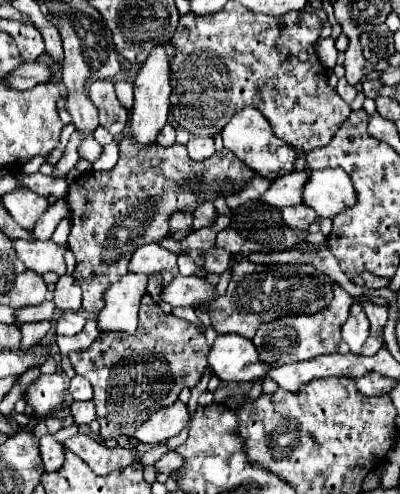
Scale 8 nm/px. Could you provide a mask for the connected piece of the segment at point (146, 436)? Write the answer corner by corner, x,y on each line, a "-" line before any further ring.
176,401
174,405
168,405
168,409
160,409
160,413
154,413
144,425
140,425
134,437
146,445
160,445
166,443
170,437
178,435
188,425
188,421
188,405

